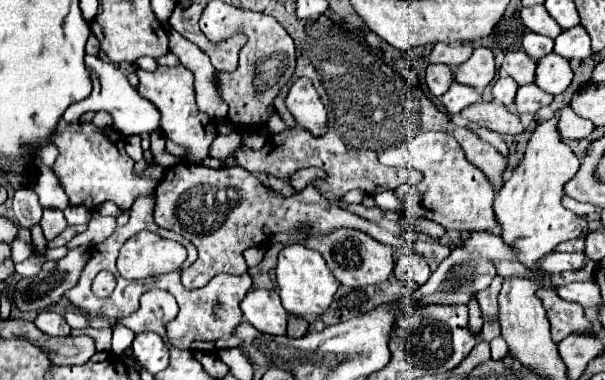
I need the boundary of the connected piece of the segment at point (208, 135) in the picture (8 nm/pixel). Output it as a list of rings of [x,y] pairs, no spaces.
[[[160,66],[154,72],[144,72],[138,70],[136,72],[140,78],[140,86],[138,86],[138,94],[146,100],[150,100],[158,112],[160,112],[160,130],[164,134],[164,138],[180,144],[186,148],[186,154],[182,156],[182,160],[190,162],[190,164],[202,164],[204,158],[208,158],[208,150],[214,142],[216,128],[208,117],[200,117],[200,110],[196,108],[194,101],[194,76],[190,70],[186,70],[184,66],[176,66],[176,68],[168,68],[168,66]]]

